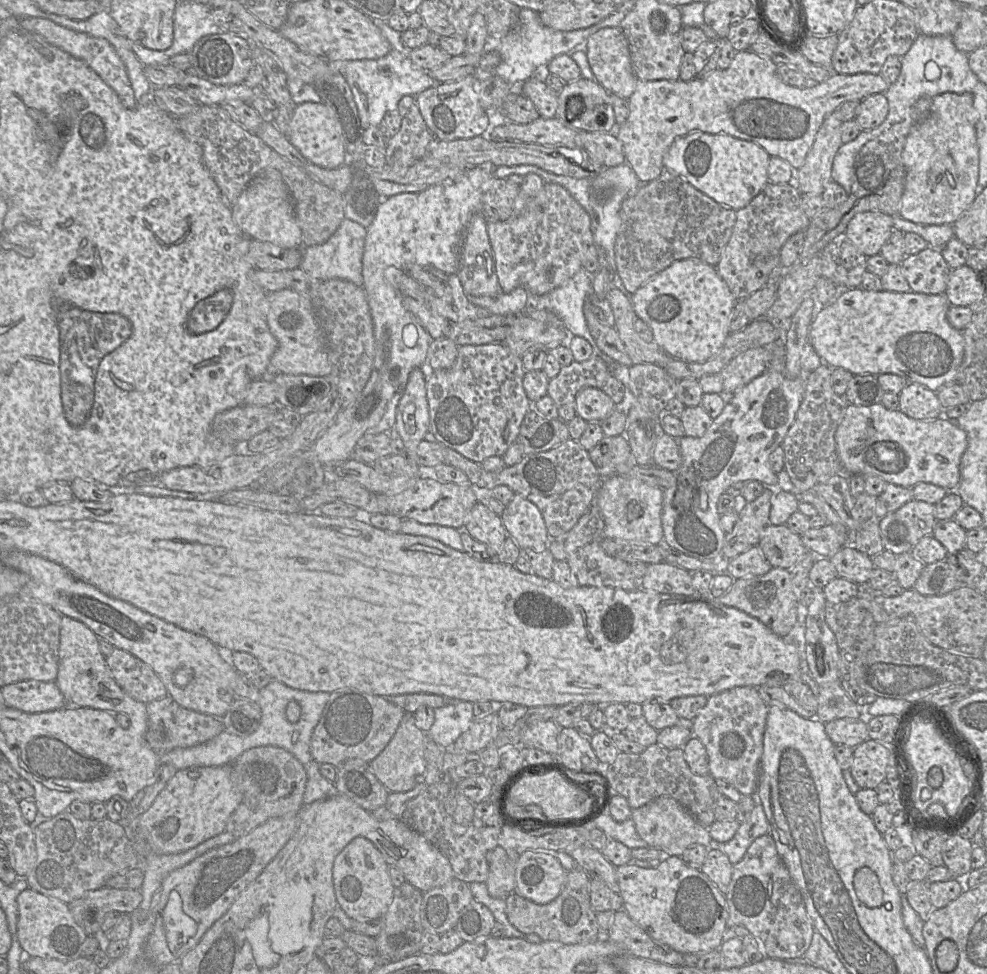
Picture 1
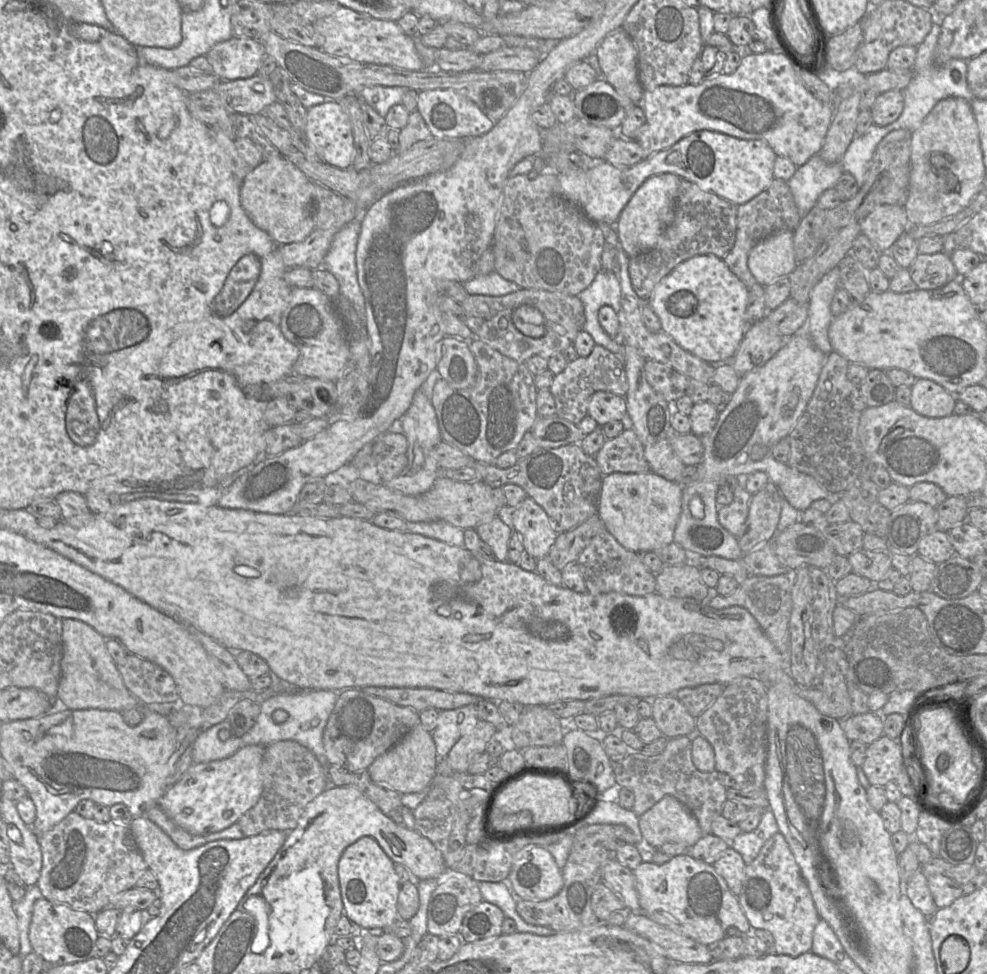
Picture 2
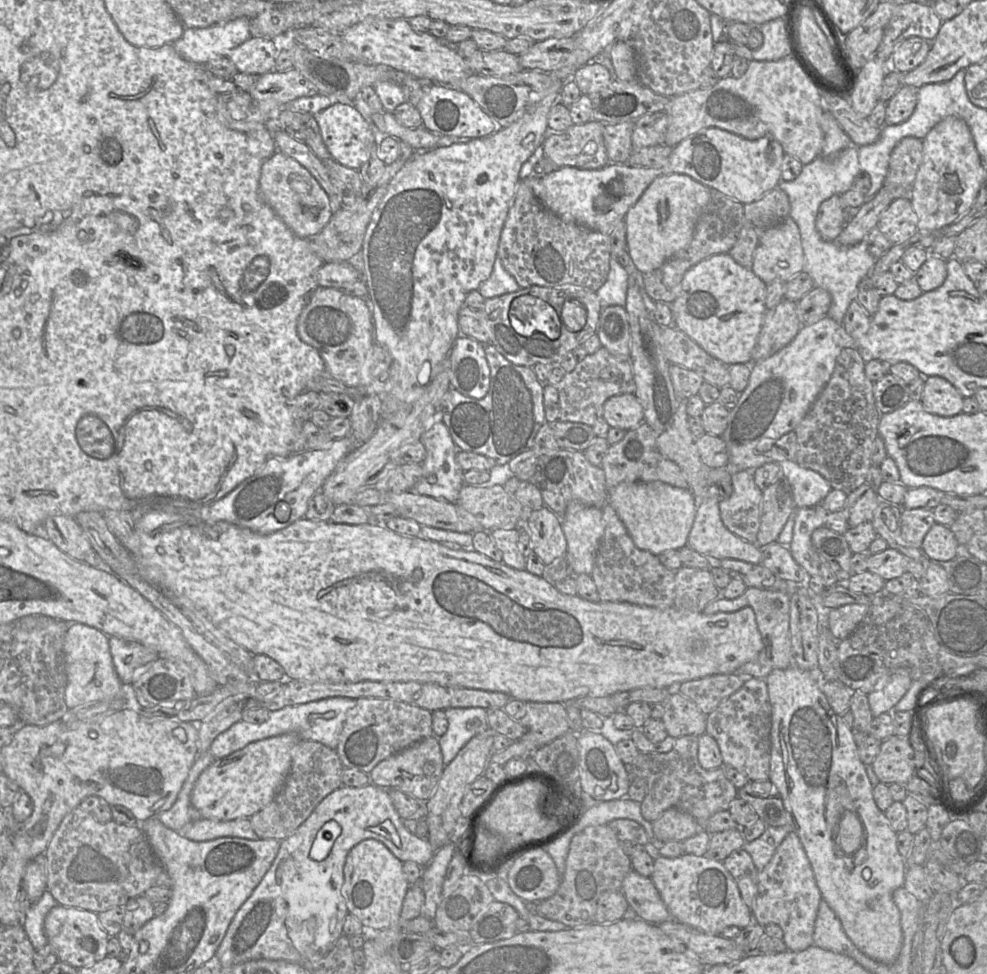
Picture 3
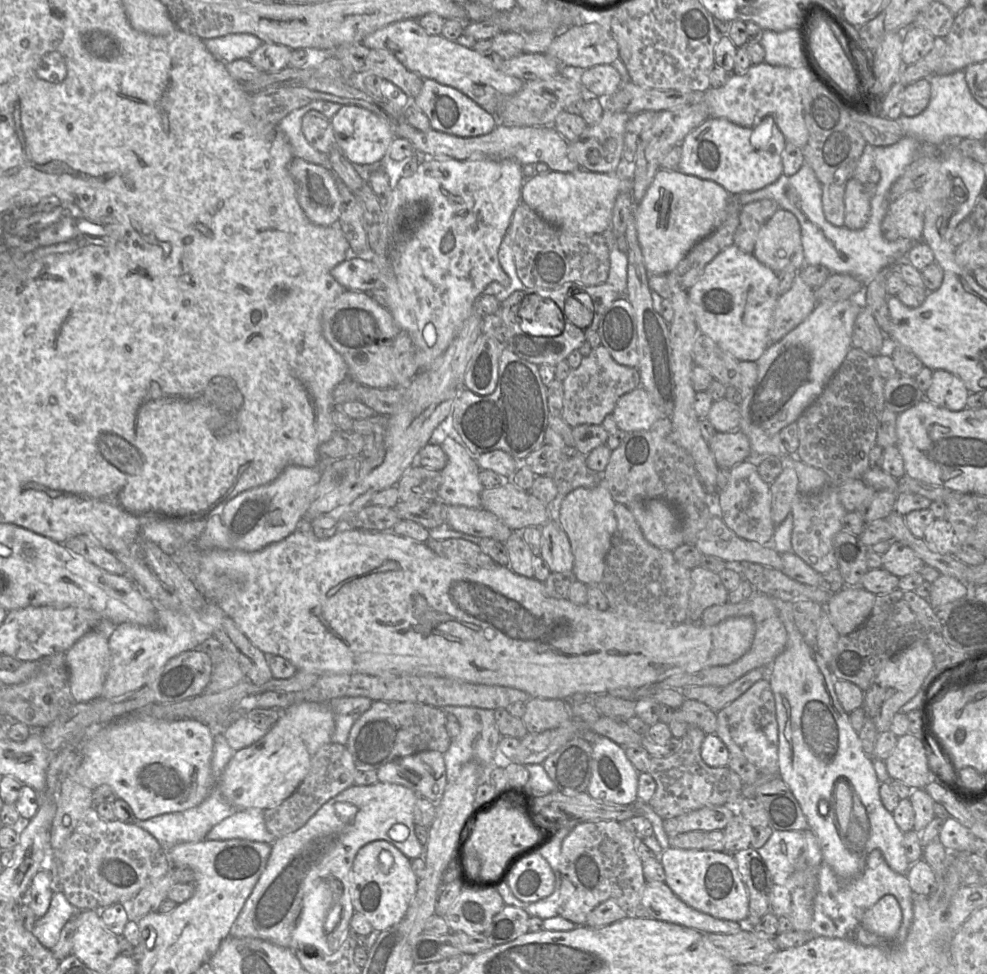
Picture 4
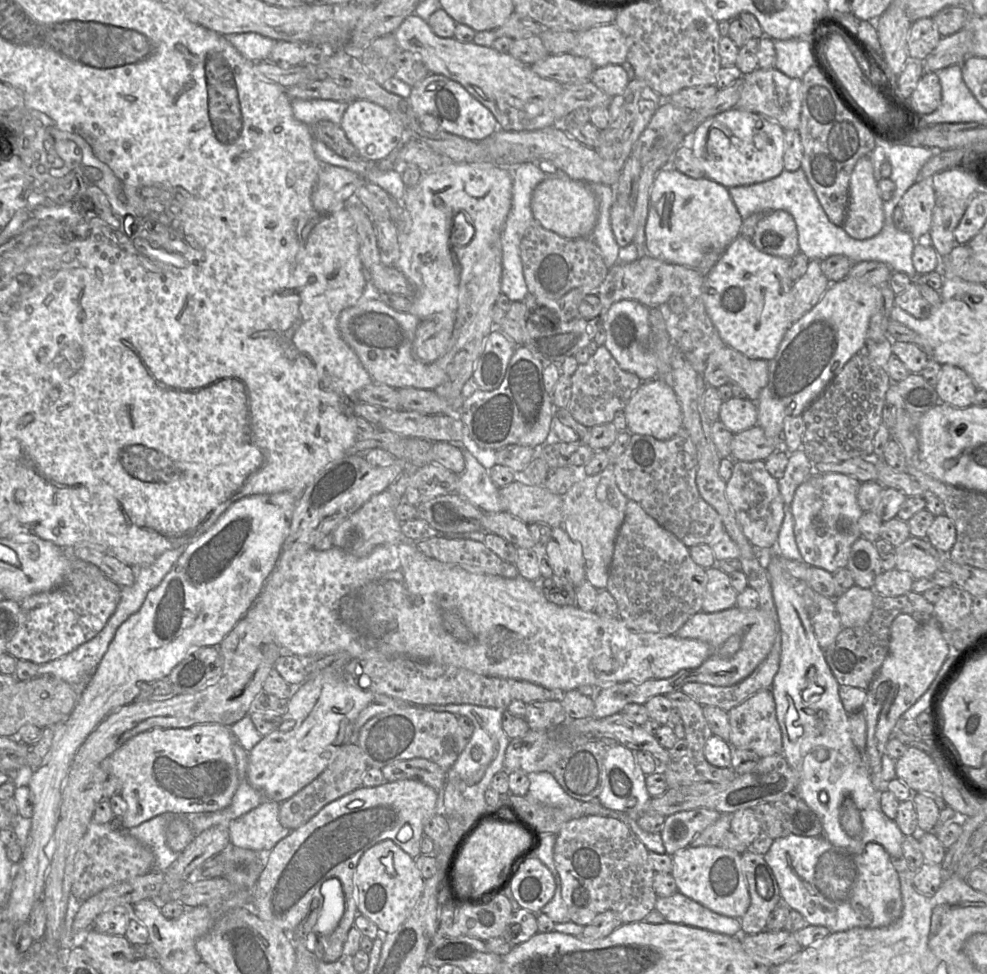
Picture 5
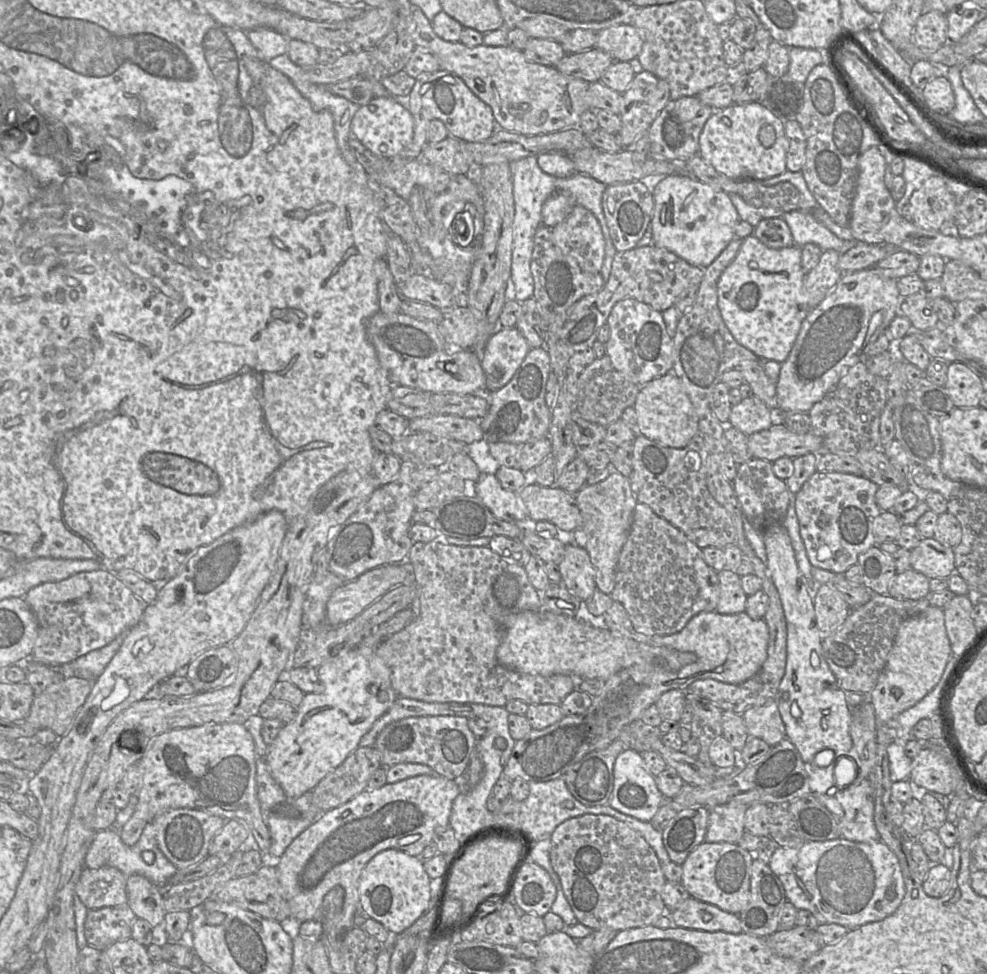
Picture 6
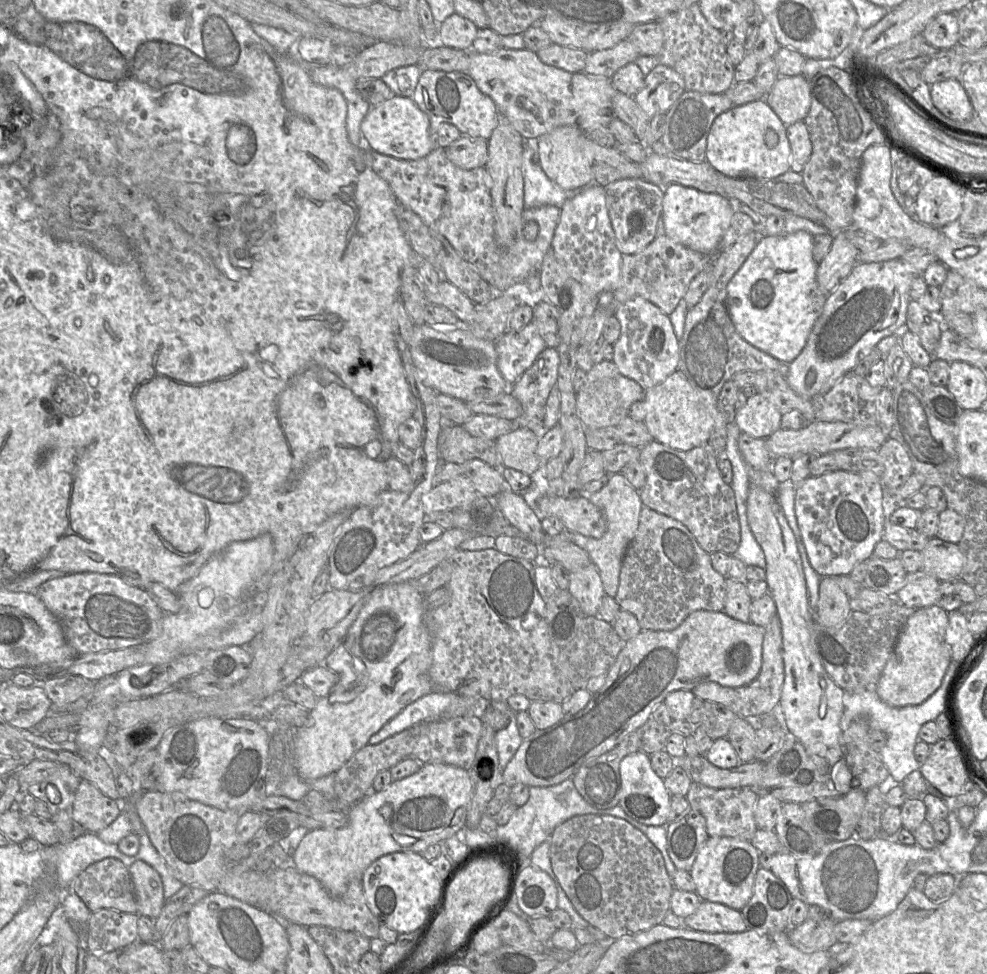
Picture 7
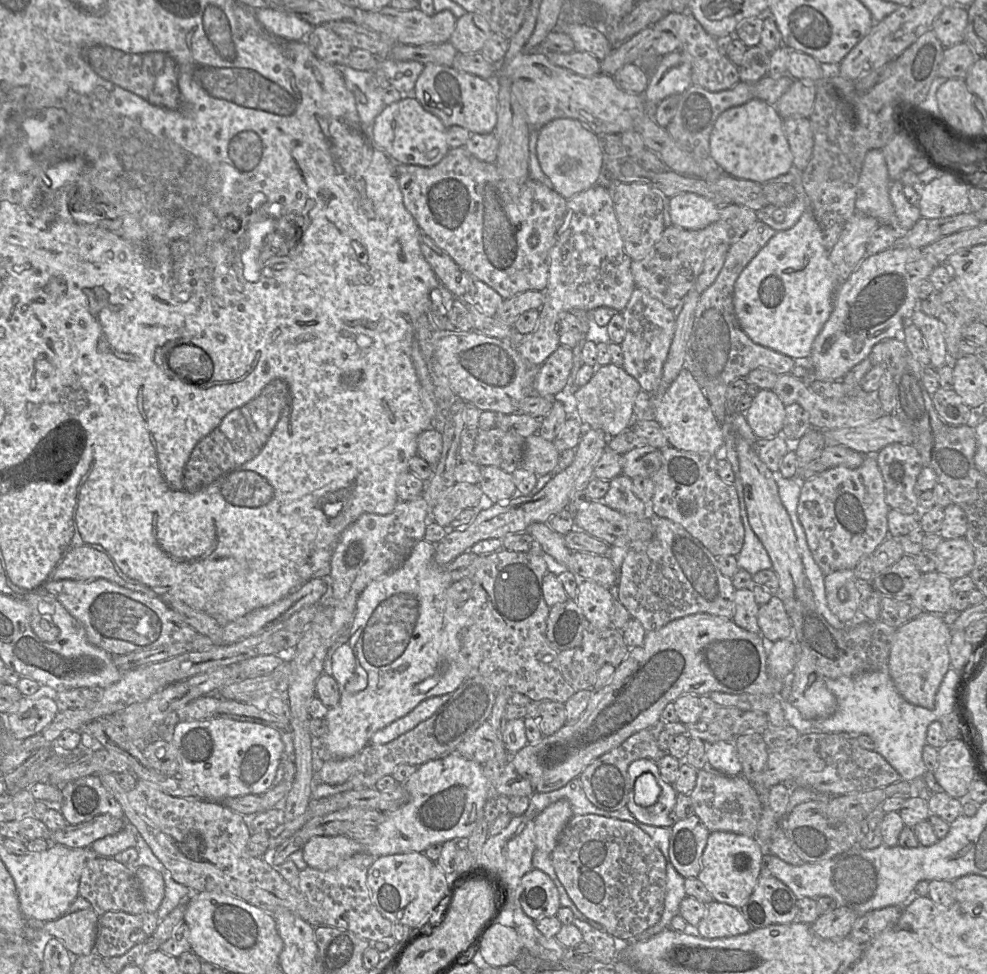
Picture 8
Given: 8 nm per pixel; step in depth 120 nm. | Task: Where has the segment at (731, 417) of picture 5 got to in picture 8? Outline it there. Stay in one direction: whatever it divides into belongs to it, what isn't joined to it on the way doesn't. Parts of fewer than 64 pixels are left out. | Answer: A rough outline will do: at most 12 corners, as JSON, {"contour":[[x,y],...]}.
{"contour":[[761,389],[744,415],[757,438],[781,435],[786,406]]}

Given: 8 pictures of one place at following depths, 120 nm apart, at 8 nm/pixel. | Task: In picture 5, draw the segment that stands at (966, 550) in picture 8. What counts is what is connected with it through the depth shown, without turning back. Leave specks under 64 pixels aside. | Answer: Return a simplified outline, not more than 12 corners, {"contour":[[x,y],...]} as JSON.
{"contour":[[910,536],[894,548],[896,569],[932,577],[943,555],[927,538]]}

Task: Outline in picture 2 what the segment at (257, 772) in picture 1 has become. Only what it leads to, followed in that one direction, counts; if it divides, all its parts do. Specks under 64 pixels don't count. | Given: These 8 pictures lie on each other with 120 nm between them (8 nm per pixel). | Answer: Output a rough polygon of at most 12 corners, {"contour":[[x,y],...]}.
{"contour":[[293,740],[265,747],[263,791],[237,821],[245,836],[290,832],[329,785]]}

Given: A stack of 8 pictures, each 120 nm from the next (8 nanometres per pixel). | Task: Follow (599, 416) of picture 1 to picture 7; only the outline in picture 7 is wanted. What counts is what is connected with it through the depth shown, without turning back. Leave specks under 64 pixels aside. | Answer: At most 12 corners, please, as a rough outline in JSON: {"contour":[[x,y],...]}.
{"contour":[[680,370],[644,391],[655,441],[688,451],[714,420]]}

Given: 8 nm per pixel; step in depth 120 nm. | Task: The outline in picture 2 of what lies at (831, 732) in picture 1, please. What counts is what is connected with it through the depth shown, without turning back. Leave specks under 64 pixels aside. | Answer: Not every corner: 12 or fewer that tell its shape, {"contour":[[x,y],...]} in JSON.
{"contour":[[879,713],[839,720],[850,741],[867,745],[883,735]]}

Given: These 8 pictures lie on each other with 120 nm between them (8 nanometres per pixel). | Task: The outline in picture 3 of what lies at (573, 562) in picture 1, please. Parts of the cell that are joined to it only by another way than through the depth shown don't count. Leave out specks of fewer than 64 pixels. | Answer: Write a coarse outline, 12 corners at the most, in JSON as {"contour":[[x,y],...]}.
{"contour":[[611,505],[590,574],[600,601],[673,607],[675,571]]}

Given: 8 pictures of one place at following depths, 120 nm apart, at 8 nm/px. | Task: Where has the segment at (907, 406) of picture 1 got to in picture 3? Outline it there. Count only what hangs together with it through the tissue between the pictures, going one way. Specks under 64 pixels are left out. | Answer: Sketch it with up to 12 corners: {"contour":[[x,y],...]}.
{"contour":[[925,377],[920,402],[944,417],[963,413],[958,389],[945,378]]}

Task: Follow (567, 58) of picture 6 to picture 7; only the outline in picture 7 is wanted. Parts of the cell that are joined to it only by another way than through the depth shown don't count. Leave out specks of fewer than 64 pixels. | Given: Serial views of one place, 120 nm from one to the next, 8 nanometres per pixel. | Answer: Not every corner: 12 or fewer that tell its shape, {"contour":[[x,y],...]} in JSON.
{"contour":[[625,39],[588,53],[583,72],[611,79],[639,56]]}

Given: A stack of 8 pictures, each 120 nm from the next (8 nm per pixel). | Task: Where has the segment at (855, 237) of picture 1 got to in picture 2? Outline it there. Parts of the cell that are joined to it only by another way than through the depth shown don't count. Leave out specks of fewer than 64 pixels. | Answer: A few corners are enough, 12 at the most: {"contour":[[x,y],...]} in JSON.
{"contour":[[877,206],[861,233],[888,252],[910,226],[904,207]]}

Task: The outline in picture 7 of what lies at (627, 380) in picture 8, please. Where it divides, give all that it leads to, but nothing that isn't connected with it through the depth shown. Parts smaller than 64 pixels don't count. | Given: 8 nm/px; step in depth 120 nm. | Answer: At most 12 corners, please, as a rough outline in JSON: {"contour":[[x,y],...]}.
{"contour":[[604,359],[577,392],[588,428],[617,426],[643,399],[636,381]]}

